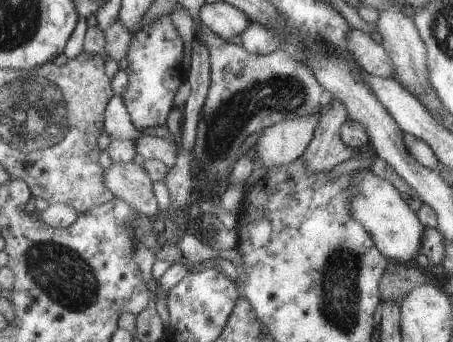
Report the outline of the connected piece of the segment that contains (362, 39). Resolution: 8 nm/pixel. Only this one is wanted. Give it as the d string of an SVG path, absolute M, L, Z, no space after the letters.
M352 29L348 34L348 50L352 52L354 60L360 64L362 70L368 74L389 78L394 76L392 60L383 44L372 40L372 36L361 30Z

